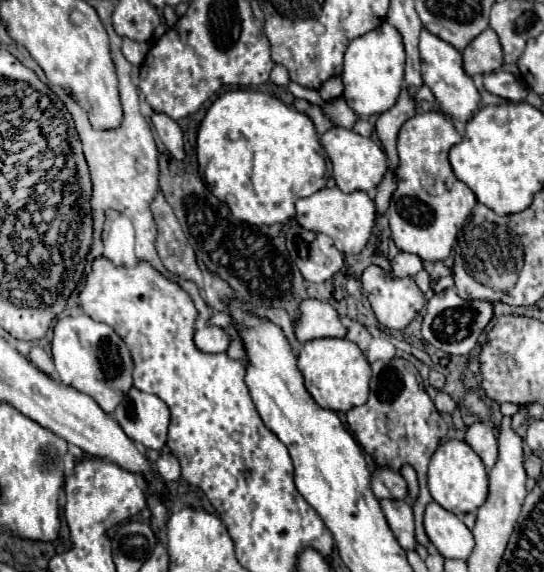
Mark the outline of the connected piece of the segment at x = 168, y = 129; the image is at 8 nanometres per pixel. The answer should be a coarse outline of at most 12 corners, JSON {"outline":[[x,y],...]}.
{"outline":[[165,113],[151,121],[163,145],[175,159],[183,159],[183,133]]}

